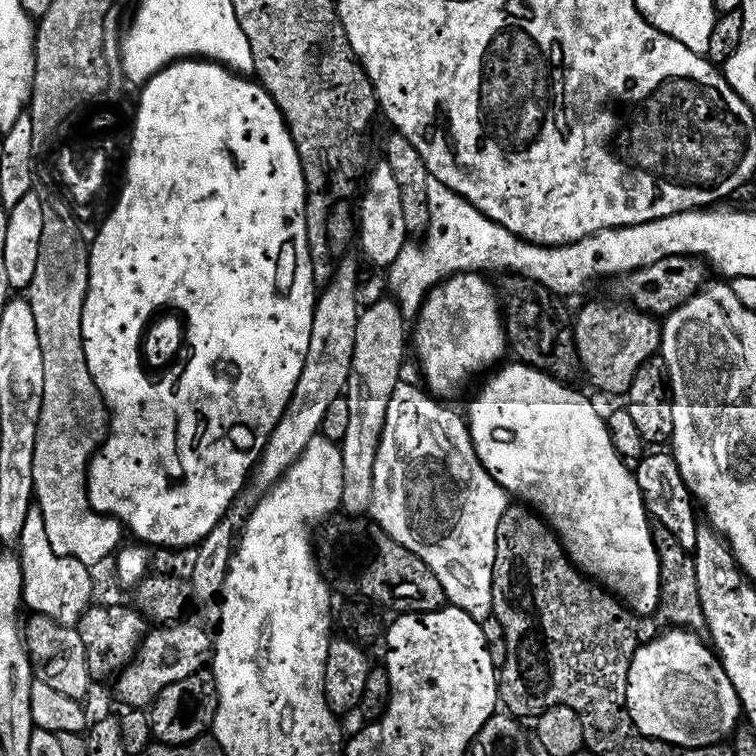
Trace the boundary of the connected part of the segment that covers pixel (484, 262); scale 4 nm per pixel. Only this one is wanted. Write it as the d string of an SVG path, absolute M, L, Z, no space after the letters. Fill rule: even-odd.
M429 179L426 198L430 198L430 222L427 232L423 233L421 239L424 241L421 244L409 242L386 272L388 284L392 287L391 299L395 300L396 305L402 310L405 321L408 322L415 321L419 316L420 308L424 305L424 299L428 297L429 292L434 291L443 280L459 276L462 272L513 272L516 276L525 276L525 281L550 289L553 296L565 298L564 296L572 296L575 292L582 291L587 284L592 284L595 280L604 280L607 276L623 278L629 272L650 266L661 259L662 252L672 249L672 224L662 224L659 220L629 228L607 228L597 236L587 236L573 244L562 244L558 248L547 248L545 244L533 244L531 240L523 240L498 222L486 218L482 210L478 210L466 198L454 194L454 190L450 190L450 186L442 182Z

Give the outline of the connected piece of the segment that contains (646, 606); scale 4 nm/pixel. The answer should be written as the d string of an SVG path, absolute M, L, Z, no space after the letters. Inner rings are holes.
M519 362L511 363L512 364L505 363L503 367L493 371L491 375L483 381L485 384L481 386L480 393L476 396L476 401L469 406L468 412L466 411L468 430L472 433L474 450L482 462L482 466L500 485L502 485L509 497L516 498L516 496L522 496L525 499L523 501L535 509L537 513L548 512L548 516L550 516L551 519L547 522L547 525L553 532L556 531L557 528L560 528L556 535L560 537L569 560L571 560L585 576L603 586L607 591L611 592L613 596L624 598L624 595L628 592L627 586L624 585L624 568L626 571L633 572L634 575L640 576L640 608L638 607L638 612L641 617L651 617L656 609L660 607L660 559L658 558L658 550L654 546L654 538L652 537L654 524L649 517L648 507L644 504L642 490L636 481L635 471L633 471L622 459L618 454L618 450L614 450L614 442L610 438L610 430L608 429L605 417L603 415L600 417L599 410L596 409L590 401L584 400L582 393L575 392L574 389L568 388L572 386L556 380L552 376L547 376L545 372L538 371L538 369L533 368L530 364L521 364Z

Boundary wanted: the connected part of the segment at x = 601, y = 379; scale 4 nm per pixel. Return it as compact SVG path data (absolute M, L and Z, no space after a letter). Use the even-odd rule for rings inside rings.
M624 302L619 303L613 308L608 304L586 305L580 317L574 320L574 339L583 375L592 379L594 387L623 397L630 390L636 375L655 357L652 355L661 351L662 324L647 312L639 312Z

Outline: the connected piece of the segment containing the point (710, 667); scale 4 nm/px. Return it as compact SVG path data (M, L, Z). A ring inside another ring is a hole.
M673 627L640 645L628 671L628 713L634 726L644 736L673 744L675 748L705 748L727 741L741 727L742 711L738 694L726 670L711 647L699 635Z

